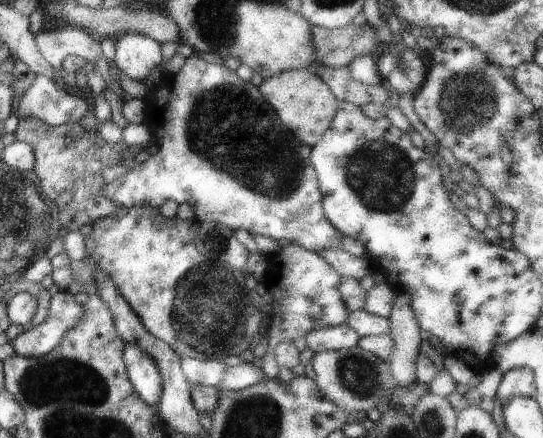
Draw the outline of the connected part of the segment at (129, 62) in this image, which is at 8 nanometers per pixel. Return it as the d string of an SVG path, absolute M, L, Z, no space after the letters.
M127 33L117 41L112 67L116 77L123 82L144 82L162 60L162 45L154 38Z

